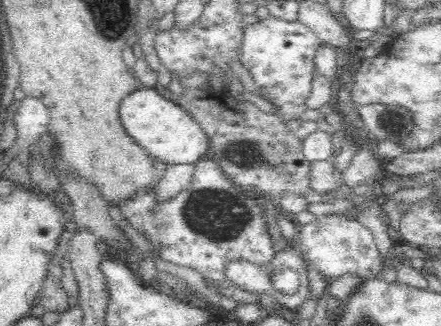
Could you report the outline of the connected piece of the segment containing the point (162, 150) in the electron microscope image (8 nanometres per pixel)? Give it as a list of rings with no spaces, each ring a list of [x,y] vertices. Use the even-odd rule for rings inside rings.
[[[151,87],[137,89],[123,100],[121,118],[131,138],[160,162],[195,164],[210,154],[207,133],[195,123],[191,113]]]

